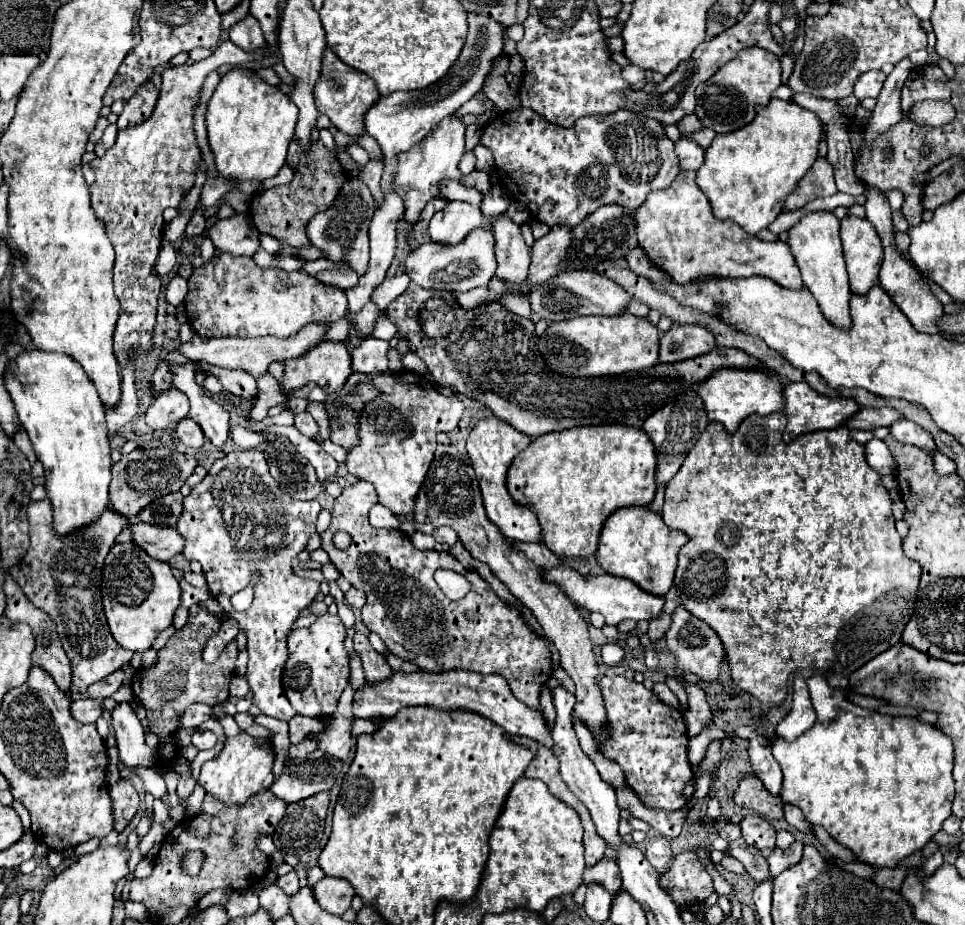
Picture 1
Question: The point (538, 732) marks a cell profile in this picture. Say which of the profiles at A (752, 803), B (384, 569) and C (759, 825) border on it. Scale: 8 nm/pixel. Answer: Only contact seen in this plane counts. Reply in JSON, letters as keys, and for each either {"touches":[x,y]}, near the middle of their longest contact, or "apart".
{"A":"apart","B":{"touches":[486,674]},"C":"apart"}

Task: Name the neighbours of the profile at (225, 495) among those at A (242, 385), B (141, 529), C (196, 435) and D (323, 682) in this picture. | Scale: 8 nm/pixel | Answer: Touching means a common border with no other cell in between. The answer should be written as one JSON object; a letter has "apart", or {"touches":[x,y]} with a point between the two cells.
{"A":"apart","B":{"touches":[183,539]},"C":"apart","D":{"touches":[282,672]}}

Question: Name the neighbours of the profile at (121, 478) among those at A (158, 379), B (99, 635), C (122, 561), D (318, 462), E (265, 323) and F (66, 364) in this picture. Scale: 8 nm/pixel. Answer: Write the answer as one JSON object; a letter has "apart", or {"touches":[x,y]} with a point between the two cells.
{"A":"apart","B":{"touches":[117,511]},"C":"apart","D":"apart","E":"apart","F":{"touches":[109,484]}}

